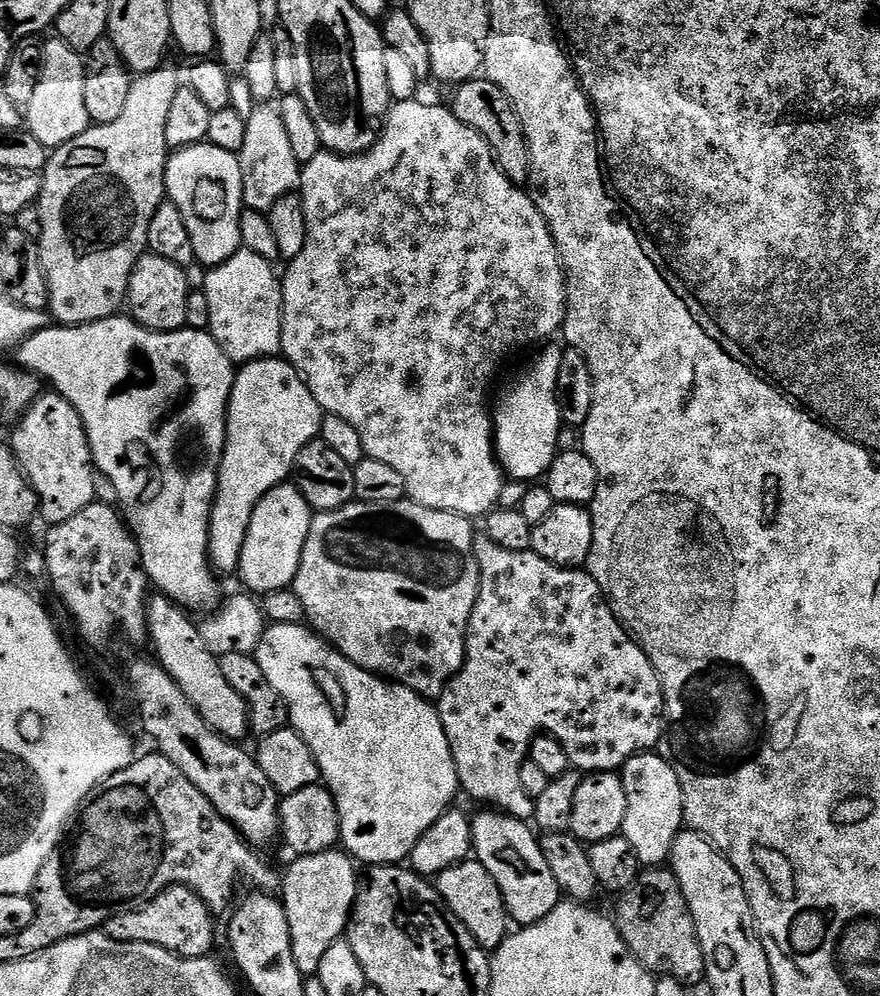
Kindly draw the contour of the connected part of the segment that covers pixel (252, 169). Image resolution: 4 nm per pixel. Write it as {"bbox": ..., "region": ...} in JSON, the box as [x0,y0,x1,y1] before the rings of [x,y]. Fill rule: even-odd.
{"bbox":[238,102,302,214],"region":[[[264,102],[254,108],[253,116],[247,120],[246,142],[242,142],[242,150],[238,153],[244,183],[244,206],[265,214],[272,209],[274,202],[278,202],[278,198],[293,195],[297,191],[302,167],[301,161],[294,154],[284,116],[272,107],[276,106]]]}

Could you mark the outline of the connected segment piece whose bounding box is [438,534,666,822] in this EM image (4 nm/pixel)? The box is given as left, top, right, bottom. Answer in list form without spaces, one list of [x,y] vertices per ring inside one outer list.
[[[480,534],[476,536],[476,561],[480,571],[480,589],[478,602],[474,602],[474,610],[468,623],[468,637],[464,639],[464,665],[449,680],[444,693],[438,698],[438,711],[442,718],[442,726],[446,730],[446,738],[450,742],[450,750],[454,758],[456,773],[460,779],[463,795],[473,796],[481,800],[481,805],[491,806],[515,820],[531,821],[536,814],[536,805],[531,799],[522,798],[520,791],[520,767],[528,759],[528,745],[538,734],[552,736],[566,750],[566,758],[573,769],[584,774],[594,772],[615,772],[623,769],[624,763],[639,752],[655,749],[664,732],[666,721],[664,714],[664,691],[656,676],[650,658],[632,638],[632,633],[620,623],[620,620],[604,598],[604,591],[594,582],[587,570],[575,568],[559,568],[557,564],[546,562],[531,550],[502,550],[502,546],[494,546],[490,538]]]

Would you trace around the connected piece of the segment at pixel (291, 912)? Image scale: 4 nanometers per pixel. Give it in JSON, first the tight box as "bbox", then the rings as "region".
{"bbox":[282,850,358,978],"region":[[[343,850],[319,852],[293,861],[284,876],[282,903],[290,926],[294,962],[298,962],[298,970],[305,978],[312,978],[322,966],[322,954],[348,931],[358,887],[357,865]]]}

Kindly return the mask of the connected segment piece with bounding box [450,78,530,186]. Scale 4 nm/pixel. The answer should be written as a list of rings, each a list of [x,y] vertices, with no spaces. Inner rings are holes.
[[[487,78],[467,80],[455,89],[456,97],[450,101],[450,107],[458,122],[466,122],[482,138],[493,152],[500,168],[510,178],[510,182],[524,186],[528,182],[530,170],[530,154],[528,153],[528,139],[524,137],[524,127],[506,94],[494,82]]]

